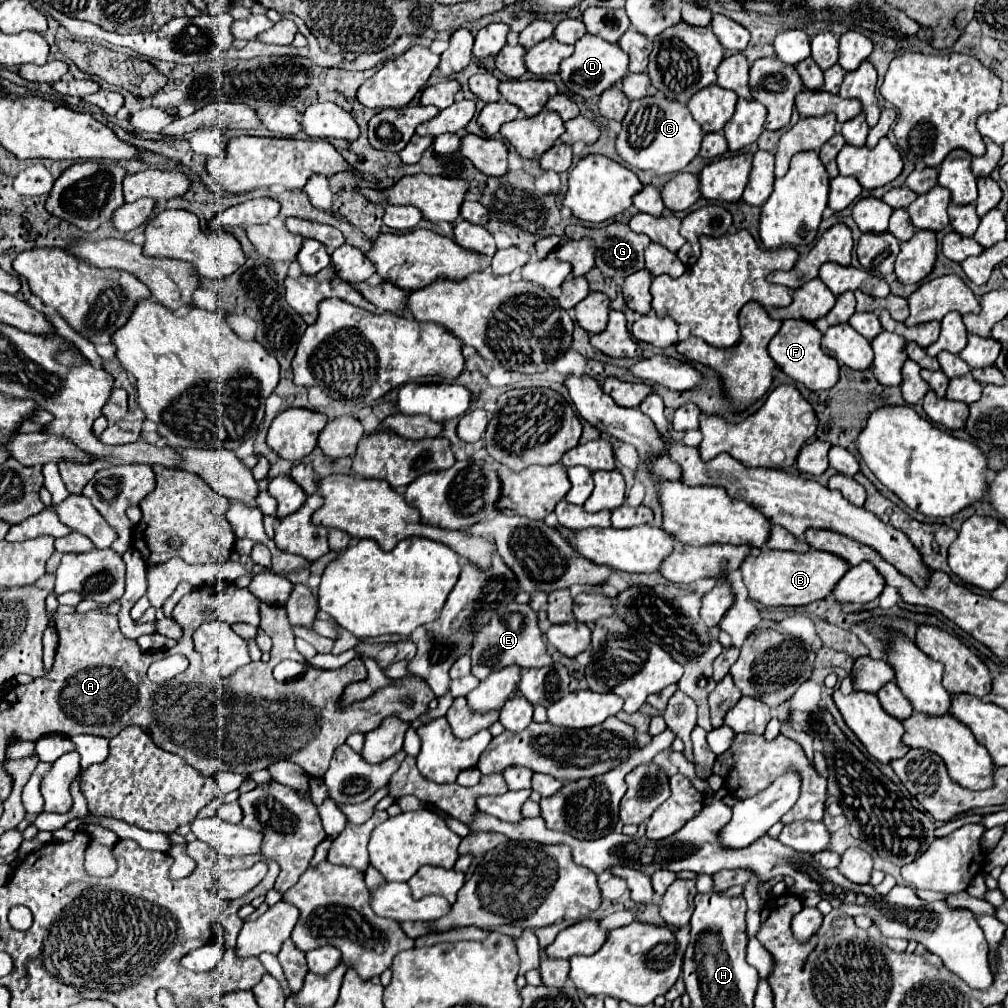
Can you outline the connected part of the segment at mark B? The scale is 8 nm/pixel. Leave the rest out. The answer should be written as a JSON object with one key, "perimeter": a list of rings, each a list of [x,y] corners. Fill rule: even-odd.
{"perimeter":[[[753,550],[739,566],[743,582],[749,590],[749,598],[761,602],[767,608],[777,606],[807,606],[815,600],[823,600],[833,592],[833,586],[849,570],[843,558],[829,552],[809,550],[805,554],[783,552],[783,550]]]}

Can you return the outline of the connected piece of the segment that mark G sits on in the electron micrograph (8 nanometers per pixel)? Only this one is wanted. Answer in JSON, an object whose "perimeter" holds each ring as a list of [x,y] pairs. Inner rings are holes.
{"perimeter":[[[613,222],[609,226],[601,226],[601,228],[583,228],[583,226],[567,226],[567,238],[569,240],[581,240],[585,236],[593,238],[595,244],[597,244],[597,252],[595,252],[595,266],[603,272],[603,276],[607,278],[627,278],[639,270],[645,268],[645,262],[643,262],[643,252],[645,248],[651,244],[651,240],[645,236],[645,234],[637,234],[633,232],[627,224],[621,224],[621,222]]]}

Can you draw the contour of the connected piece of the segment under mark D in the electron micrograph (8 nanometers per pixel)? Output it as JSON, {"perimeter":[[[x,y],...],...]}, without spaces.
{"perimeter":[[[585,34],[581,40],[575,42],[573,56],[569,56],[567,60],[563,60],[559,74],[561,74],[563,84],[573,94],[577,94],[577,96],[581,96],[585,100],[597,102],[599,96],[605,90],[609,90],[611,86],[615,86],[629,72],[627,66],[629,66],[629,56],[617,44],[605,42],[603,38],[593,36],[593,34]]]}

